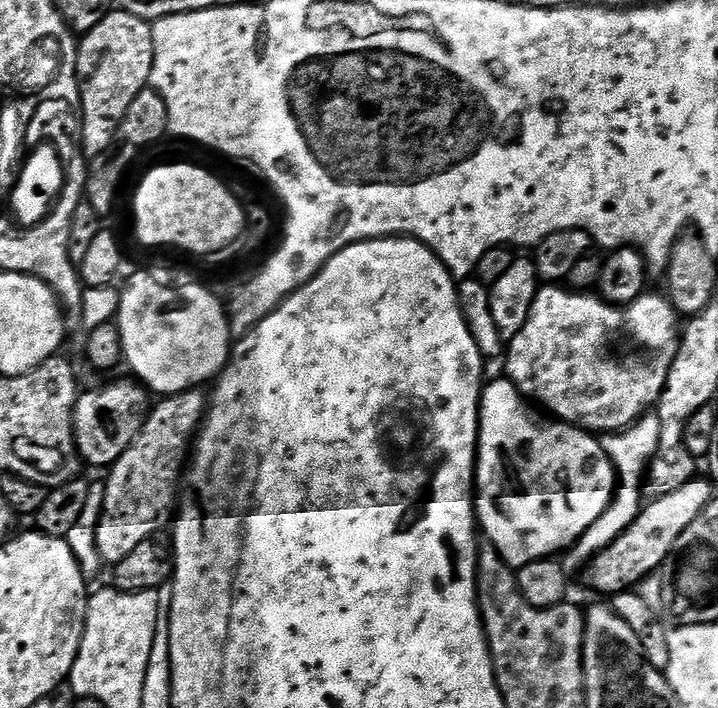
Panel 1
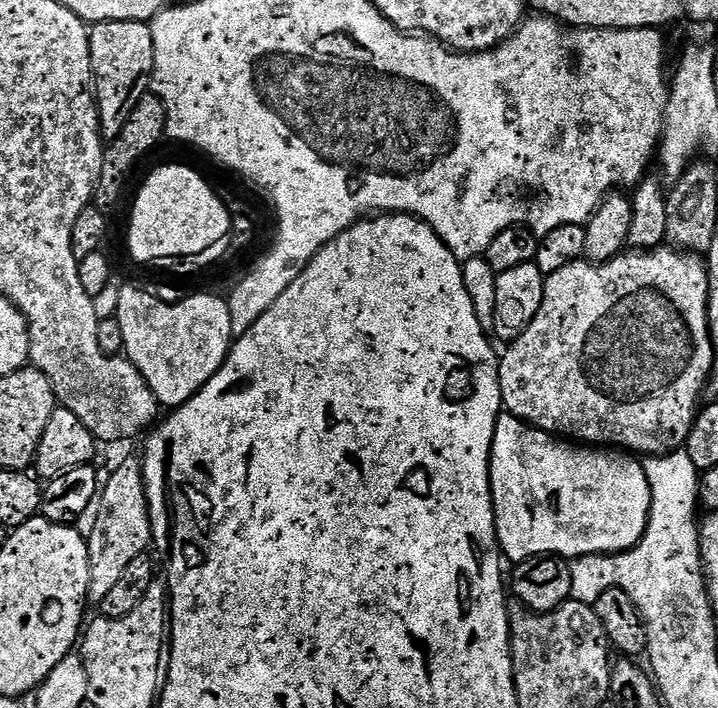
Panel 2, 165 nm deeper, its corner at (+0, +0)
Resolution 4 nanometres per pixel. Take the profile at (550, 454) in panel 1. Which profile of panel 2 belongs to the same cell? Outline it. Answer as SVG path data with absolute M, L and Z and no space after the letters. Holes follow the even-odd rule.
M507 410L501 411L496 419L492 443L492 505L496 511L499 551L504 551L512 562L549 554L577 558L596 553L625 552L643 538L650 502L651 487L647 474L643 463L635 455L604 446L577 446L524 423Z

